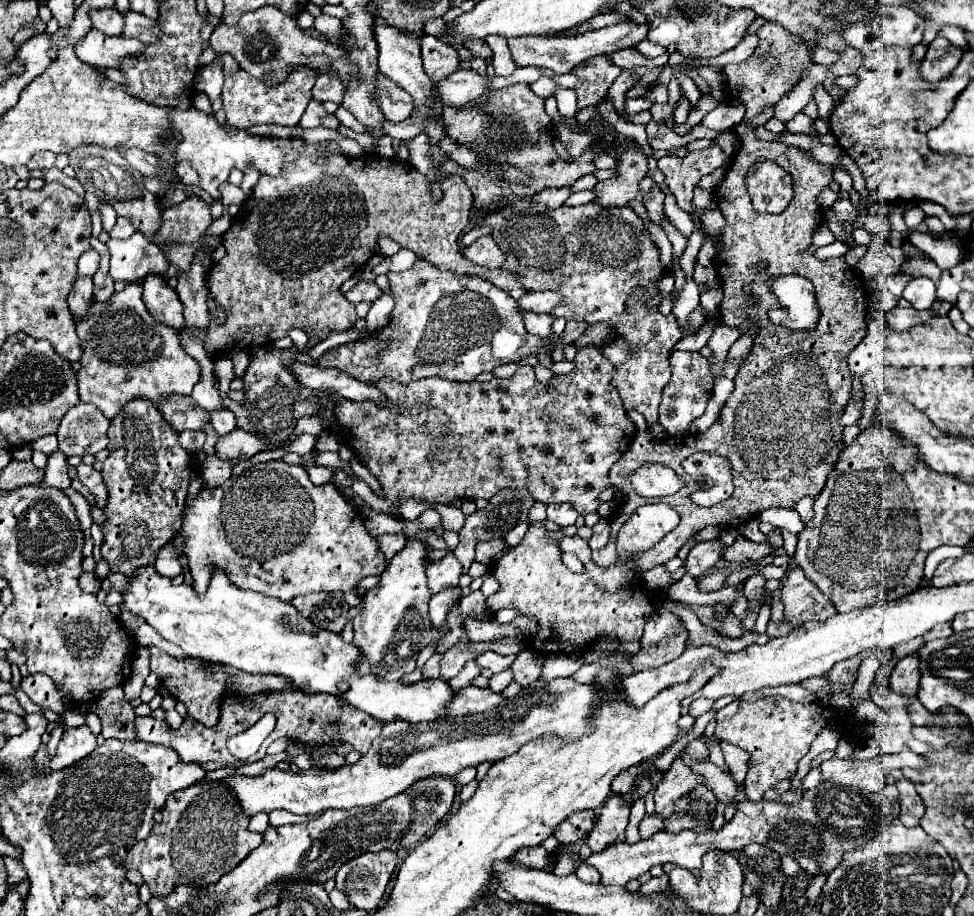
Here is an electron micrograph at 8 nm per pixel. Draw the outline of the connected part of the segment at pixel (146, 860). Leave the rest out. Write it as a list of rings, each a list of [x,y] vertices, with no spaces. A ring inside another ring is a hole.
[[[201,780],[167,798],[163,822],[153,826],[147,840],[129,850],[125,868],[139,870],[153,896],[165,896],[175,884],[213,884],[263,842],[263,834],[251,832],[247,826],[249,816],[243,814],[229,786],[223,780]]]

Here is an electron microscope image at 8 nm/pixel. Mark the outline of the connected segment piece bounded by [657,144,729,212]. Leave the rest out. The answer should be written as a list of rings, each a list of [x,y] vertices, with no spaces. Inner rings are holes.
[[[713,144],[707,150],[689,152],[685,158],[671,158],[663,156],[657,160],[659,170],[665,174],[667,192],[675,196],[677,206],[685,212],[693,212],[693,190],[705,174],[713,172],[715,168],[721,168],[729,162],[729,156]]]

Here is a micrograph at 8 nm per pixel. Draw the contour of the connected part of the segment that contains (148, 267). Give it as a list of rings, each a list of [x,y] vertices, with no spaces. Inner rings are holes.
[[[141,232],[127,240],[111,238],[107,242],[111,252],[111,278],[123,282],[139,282],[145,274],[165,274],[169,262],[163,250],[151,244]]]

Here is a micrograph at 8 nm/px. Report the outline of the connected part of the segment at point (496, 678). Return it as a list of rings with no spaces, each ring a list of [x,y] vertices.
[[[505,670],[505,672],[501,672],[501,674],[493,674],[491,676],[491,690],[493,692],[501,692],[501,690],[505,690],[507,688],[507,684],[513,680],[513,674],[511,674],[511,670]]]

